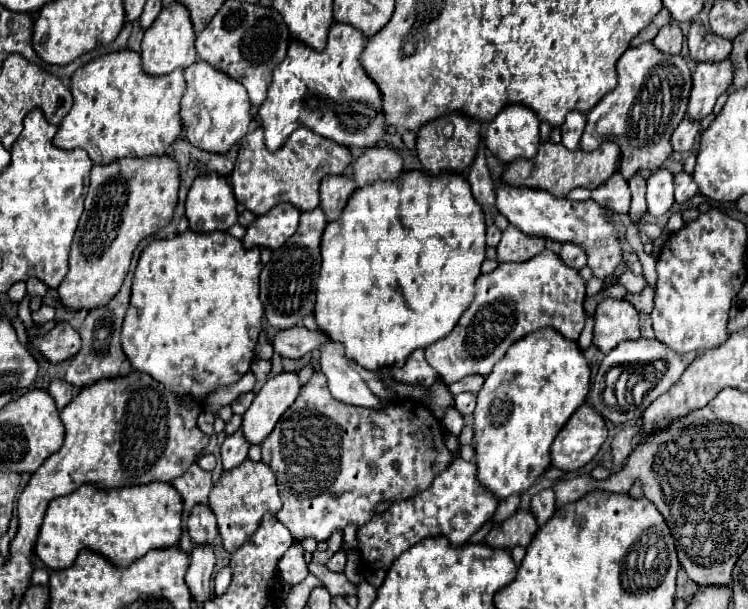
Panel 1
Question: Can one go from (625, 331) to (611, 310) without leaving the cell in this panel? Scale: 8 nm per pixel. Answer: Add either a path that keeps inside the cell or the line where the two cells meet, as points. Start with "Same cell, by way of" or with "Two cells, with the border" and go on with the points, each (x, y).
Same cell, by way of (616, 323)

